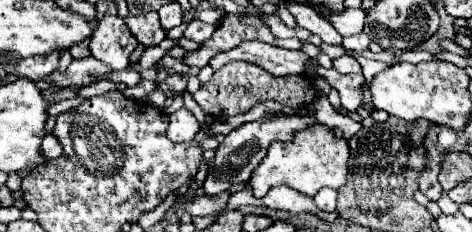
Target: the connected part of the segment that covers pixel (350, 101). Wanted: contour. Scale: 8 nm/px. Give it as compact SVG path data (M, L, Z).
M318 66L318 74L324 76L330 82L330 86L340 92L342 106L346 110L358 110L362 106L362 96L360 96L360 88L364 84L362 74L340 74L334 68L326 70L322 66Z

